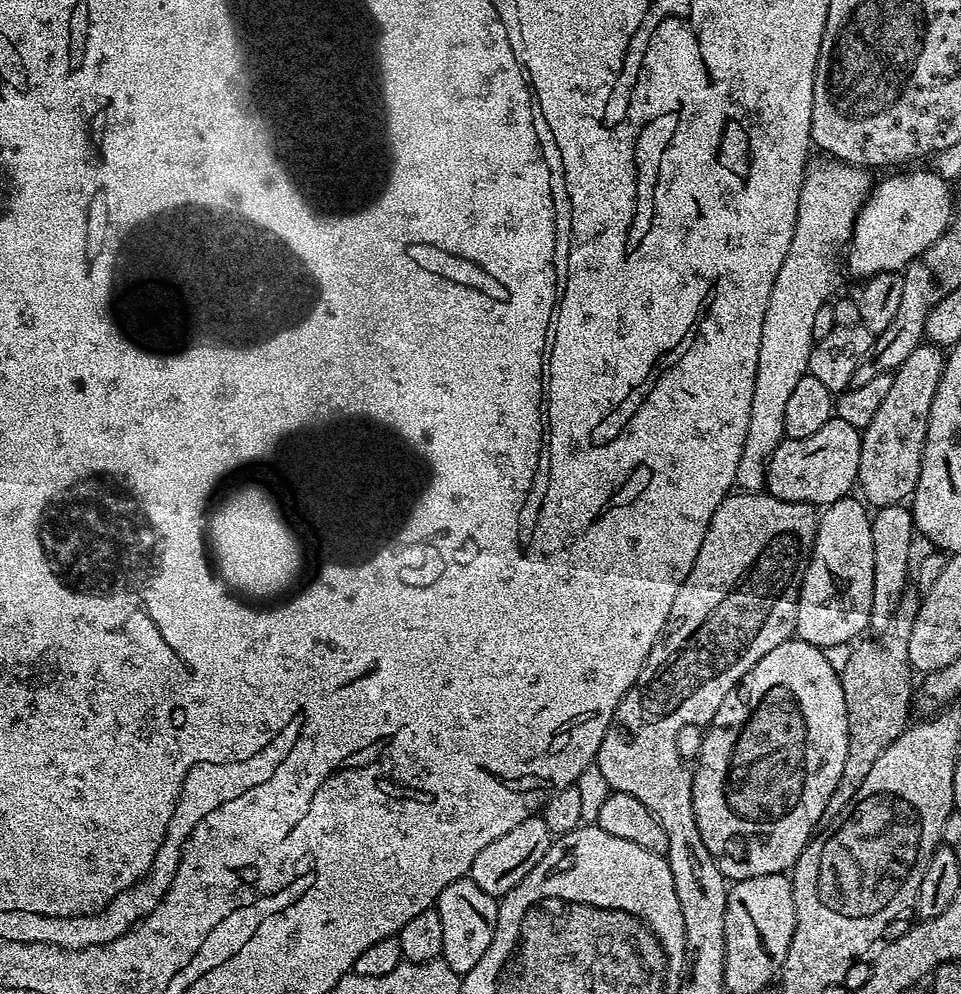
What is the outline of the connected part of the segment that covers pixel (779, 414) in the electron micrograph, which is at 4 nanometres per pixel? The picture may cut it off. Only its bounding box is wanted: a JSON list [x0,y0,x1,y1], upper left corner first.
[735,158,874,492]

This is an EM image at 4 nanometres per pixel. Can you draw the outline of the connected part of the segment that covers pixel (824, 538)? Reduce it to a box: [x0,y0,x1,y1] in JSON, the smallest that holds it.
[795,495,874,650]

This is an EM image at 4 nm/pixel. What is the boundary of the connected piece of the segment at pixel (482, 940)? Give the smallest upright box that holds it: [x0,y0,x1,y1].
[434,878,500,974]

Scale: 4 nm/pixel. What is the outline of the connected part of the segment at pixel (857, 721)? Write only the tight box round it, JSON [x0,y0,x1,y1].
[829,587,921,810]

